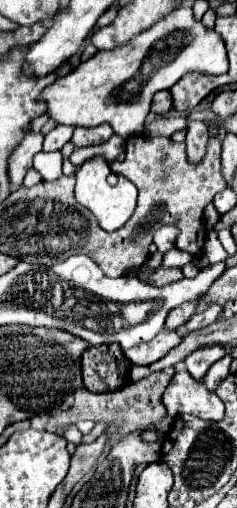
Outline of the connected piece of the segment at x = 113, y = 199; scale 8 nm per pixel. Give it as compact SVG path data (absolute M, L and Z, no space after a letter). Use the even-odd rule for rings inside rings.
M94 156L94 158L86 160L76 170L76 200L82 206L86 206L96 216L100 228L104 228L108 232L118 230L118 228L122 228L126 224L126 220L132 216L132 212L136 208L136 196L138 196L136 186L124 176L120 176L116 186L110 186L108 180L106 180L110 172L112 172L110 164L102 156Z

